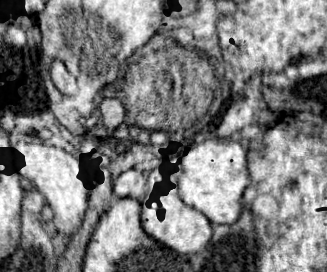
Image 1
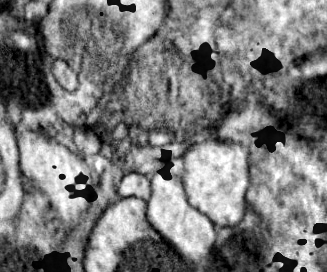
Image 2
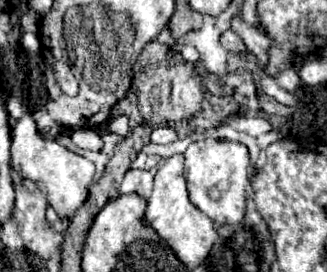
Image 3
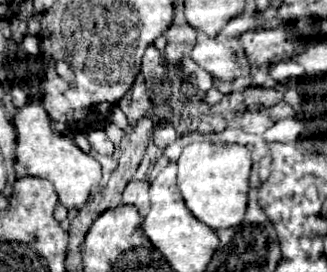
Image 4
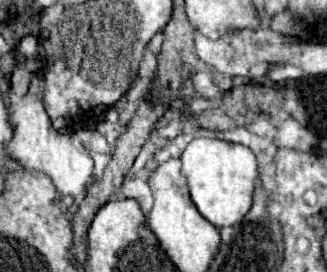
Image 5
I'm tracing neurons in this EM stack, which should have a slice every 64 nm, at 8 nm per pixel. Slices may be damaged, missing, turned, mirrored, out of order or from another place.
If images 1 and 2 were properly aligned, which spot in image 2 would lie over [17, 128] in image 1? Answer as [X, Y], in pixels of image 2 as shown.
[22, 124]

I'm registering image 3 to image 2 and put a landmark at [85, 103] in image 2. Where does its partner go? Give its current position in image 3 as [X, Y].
[87, 108]

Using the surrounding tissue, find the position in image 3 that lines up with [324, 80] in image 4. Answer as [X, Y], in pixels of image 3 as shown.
[324, 91]

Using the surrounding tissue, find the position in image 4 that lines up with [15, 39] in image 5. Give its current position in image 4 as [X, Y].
[17, 39]

